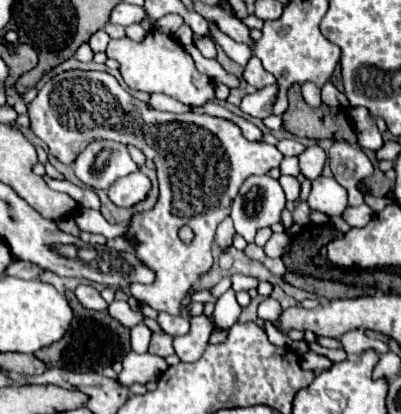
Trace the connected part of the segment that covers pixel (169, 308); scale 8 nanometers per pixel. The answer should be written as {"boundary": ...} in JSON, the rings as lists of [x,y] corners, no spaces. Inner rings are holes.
{"boundary":[[[68,70],[62,74],[56,74],[50,78],[38,92],[38,96],[30,102],[28,114],[32,120],[32,132],[50,148],[50,154],[54,154],[62,164],[74,164],[76,156],[84,150],[86,144],[92,140],[114,140],[120,144],[134,144],[144,152],[146,158],[152,158],[158,172],[160,182],[160,198],[156,206],[146,214],[136,214],[130,222],[132,236],[138,240],[136,256],[150,266],[156,272],[156,280],[148,286],[144,284],[132,284],[130,292],[136,300],[142,304],[152,306],[158,312],[168,312],[172,316],[180,316],[180,304],[186,296],[186,292],[198,282],[200,274],[204,274],[212,266],[212,240],[216,226],[230,214],[230,204],[238,194],[240,184],[252,176],[252,174],[266,174],[270,168],[278,168],[282,162],[282,152],[266,142],[250,142],[242,136],[240,128],[222,118],[212,118],[206,114],[172,114],[154,110],[148,104],[140,104],[140,110],[130,96],[128,90],[124,90],[118,80],[108,72],[96,72],[96,70]],[[182,226],[190,226],[194,232],[192,242],[184,242],[178,236],[178,230]]]}

